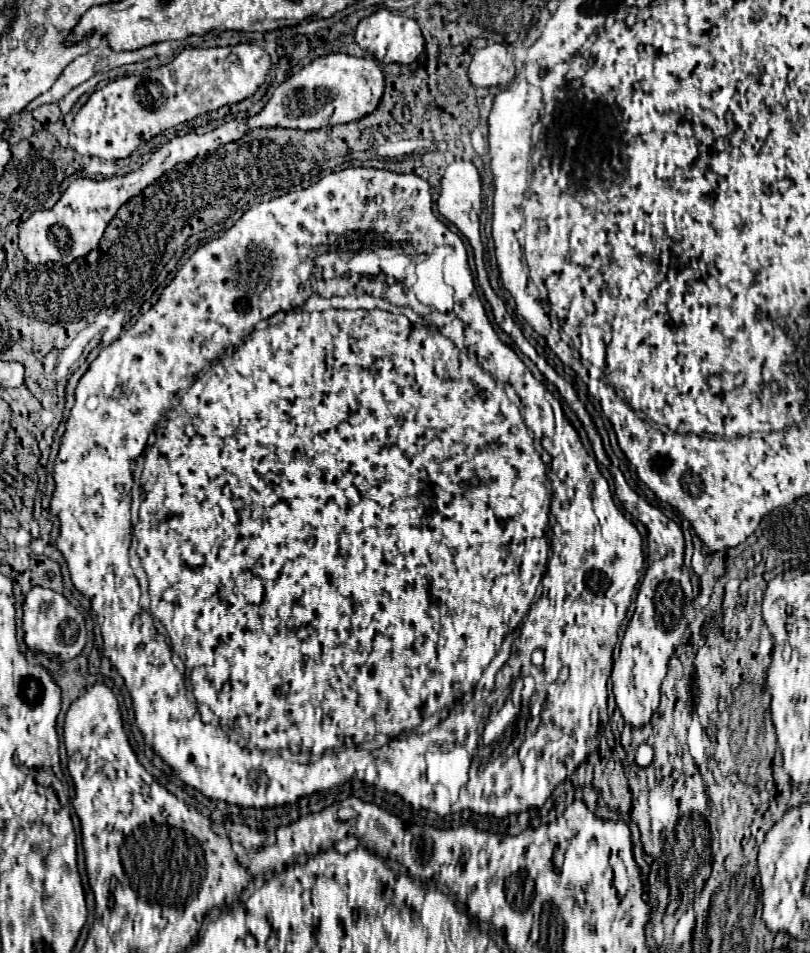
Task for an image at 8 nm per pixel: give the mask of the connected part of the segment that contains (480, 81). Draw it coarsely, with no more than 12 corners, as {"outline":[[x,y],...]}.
{"outline":[[487,44],[469,64],[473,86],[507,86],[513,56]]}

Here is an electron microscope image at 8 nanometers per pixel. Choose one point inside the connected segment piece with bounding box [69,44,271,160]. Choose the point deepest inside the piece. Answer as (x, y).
(127, 112)

